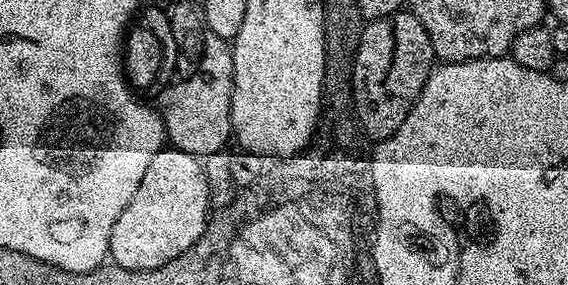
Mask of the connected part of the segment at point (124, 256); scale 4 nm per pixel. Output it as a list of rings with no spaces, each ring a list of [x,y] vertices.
[[[165,147],[150,159],[150,167],[146,167],[146,175],[142,183],[138,183],[138,191],[134,191],[134,199],[130,199],[130,207],[118,215],[118,223],[114,223],[114,231],[110,231],[111,260],[127,269],[157,269],[170,259],[178,259],[182,251],[186,251],[204,233],[204,226],[210,220],[210,180],[204,174],[205,162],[199,157],[190,155],[181,149]]]

